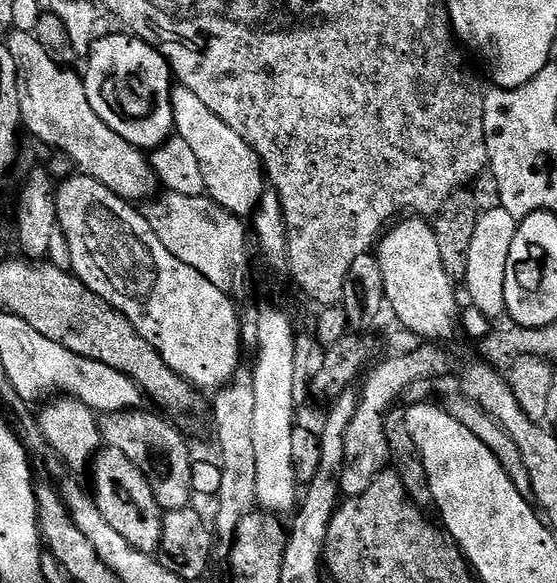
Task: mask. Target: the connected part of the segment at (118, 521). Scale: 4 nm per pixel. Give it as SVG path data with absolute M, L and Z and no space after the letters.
M112 447L102 448L94 456L91 462L92 469L93 502L96 503L103 519L107 519L107 523L111 523L111 527L115 527L115 531L119 531L119 535L123 535L123 539L131 543L131 547L150 555L156 554L161 548L163 510L155 499L151 483L145 478L143 471L135 467L135 463L131 463L131 459L123 455L123 451Z

